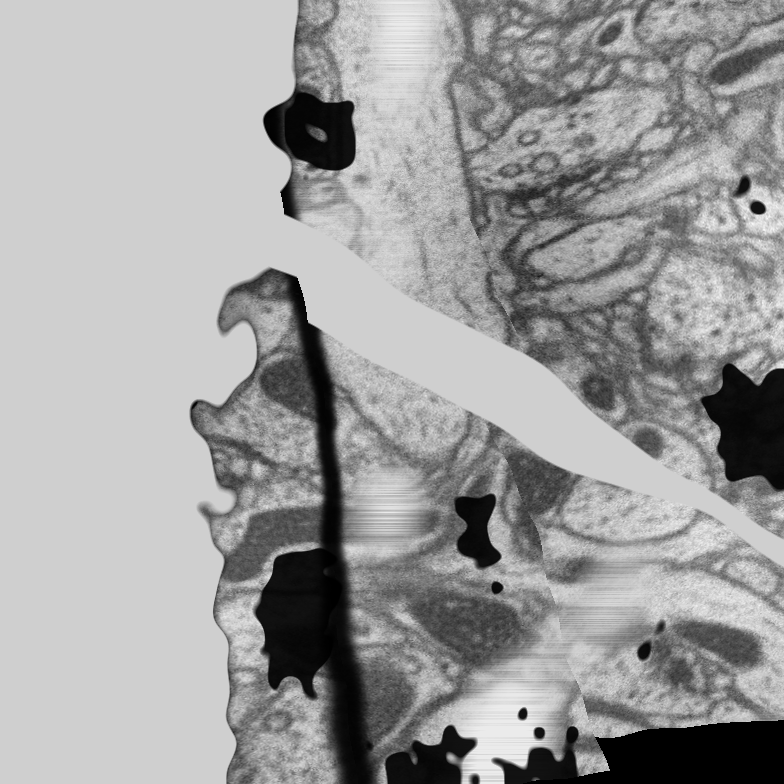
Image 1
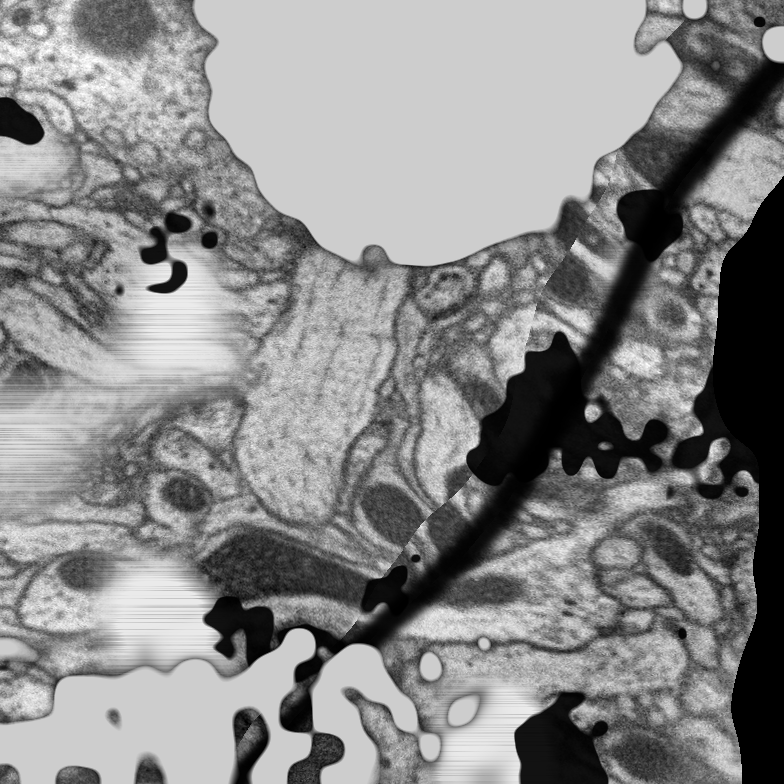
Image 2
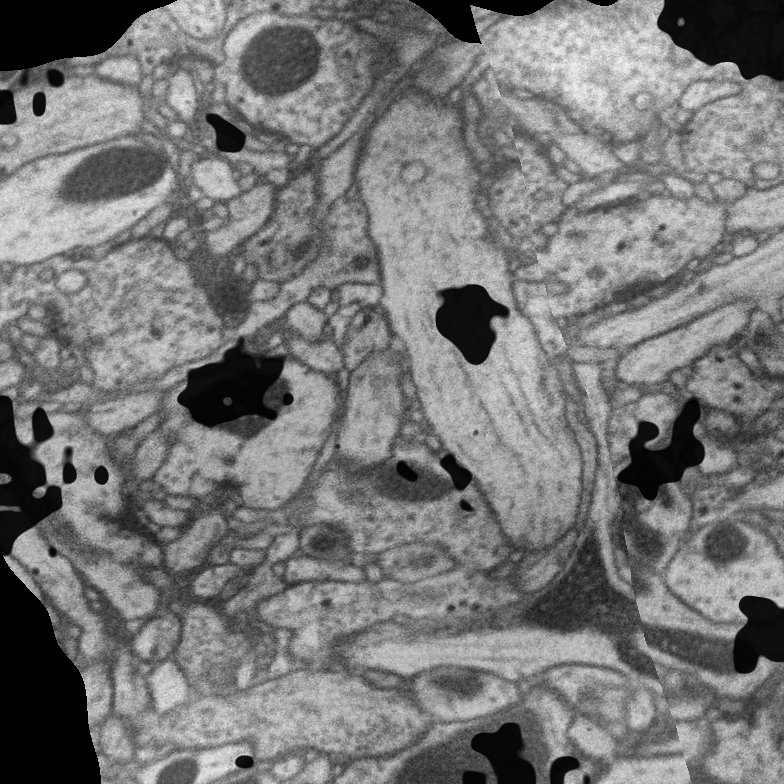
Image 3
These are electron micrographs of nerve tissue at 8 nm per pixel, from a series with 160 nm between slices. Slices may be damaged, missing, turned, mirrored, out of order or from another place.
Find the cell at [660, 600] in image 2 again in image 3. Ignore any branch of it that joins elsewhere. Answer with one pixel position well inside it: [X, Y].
[158, 639]

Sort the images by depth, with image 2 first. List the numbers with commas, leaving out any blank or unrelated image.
2, 3, 1

